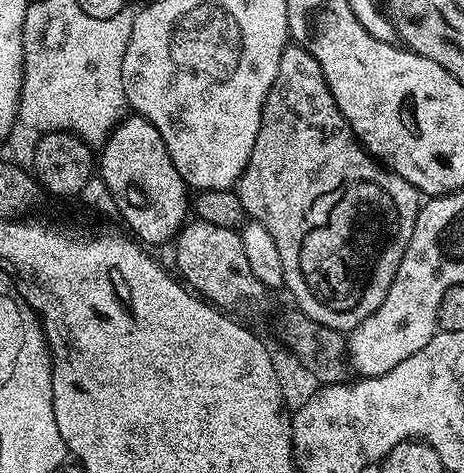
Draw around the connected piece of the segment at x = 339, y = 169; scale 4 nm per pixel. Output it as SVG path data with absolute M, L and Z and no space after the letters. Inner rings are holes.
M296 45L285 47L283 57L279 57L279 73L265 98L259 137L255 137L255 149L251 149L251 157L243 169L235 190L246 216L252 222L261 223L263 229L271 233L275 245L279 248L279 261L285 278L284 290L293 294L293 299L297 302L294 303L296 310L311 317L311 321L319 321L319 325L327 325L342 333L355 330L360 323L367 321L367 317L371 317L371 313L375 313L375 309L379 309L379 305L383 305L387 289L391 289L395 273L399 273L399 261L403 261L403 253L407 253L407 241L411 241L411 233L415 229L415 221L423 202L423 196L417 188L403 181L403 177L390 171L362 147L361 142L357 140L357 134L353 132L343 113L339 113L339 105L335 105L335 97L323 77L323 69L319 69L319 61L315 61L315 57L307 53L307 49Z

